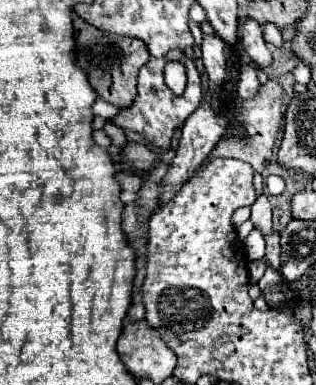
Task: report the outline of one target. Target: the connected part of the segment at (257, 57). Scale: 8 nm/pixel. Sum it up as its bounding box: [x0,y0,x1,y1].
[239,17,271,69]

